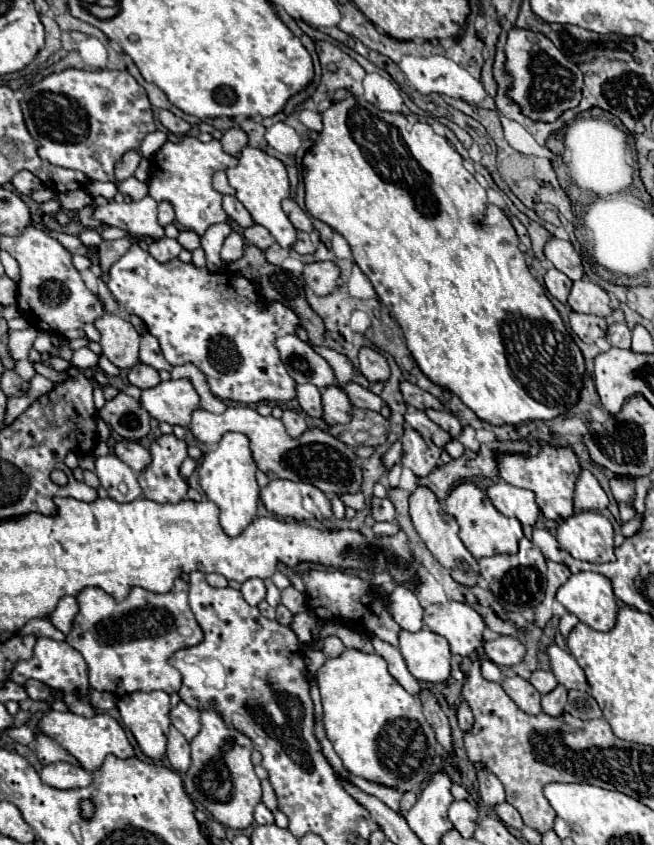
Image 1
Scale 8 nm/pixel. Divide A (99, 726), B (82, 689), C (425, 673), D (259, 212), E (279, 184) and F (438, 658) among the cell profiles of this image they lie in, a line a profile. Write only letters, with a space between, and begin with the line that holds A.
A
B
C F
D E

